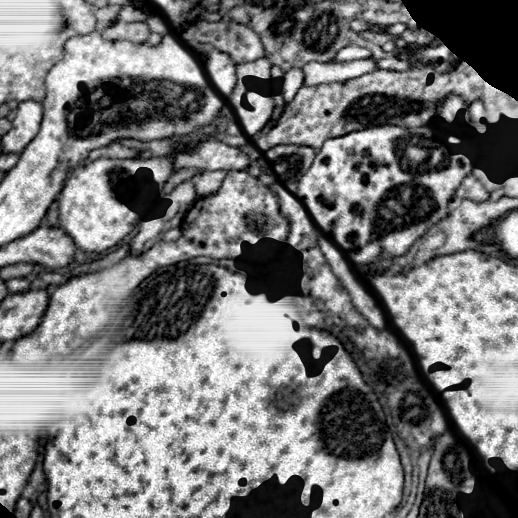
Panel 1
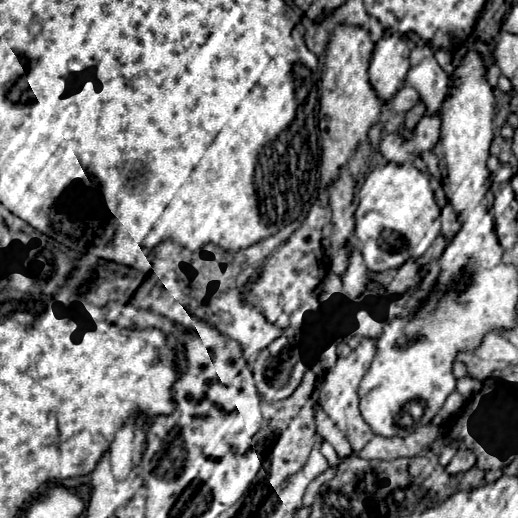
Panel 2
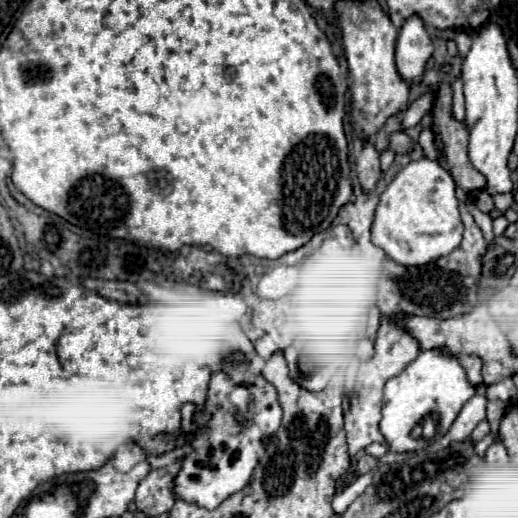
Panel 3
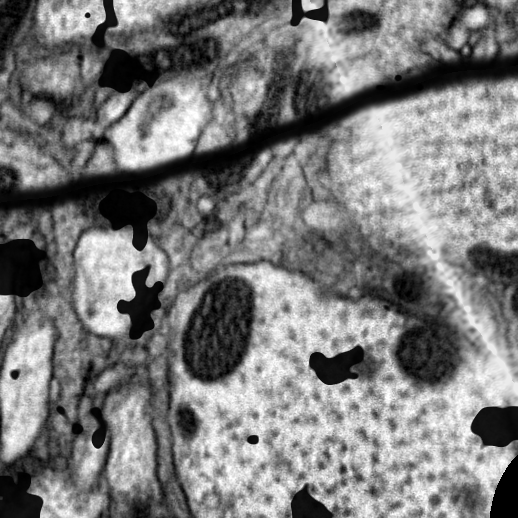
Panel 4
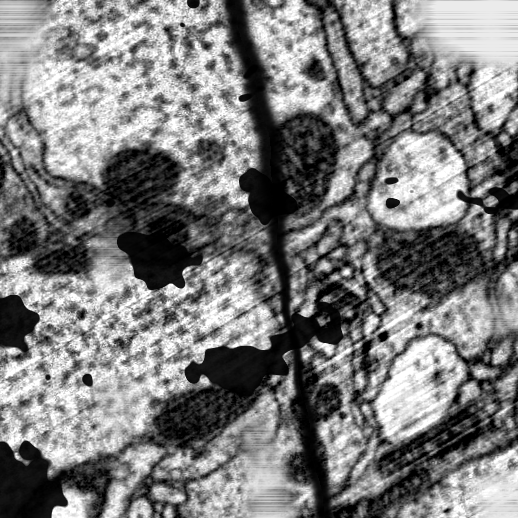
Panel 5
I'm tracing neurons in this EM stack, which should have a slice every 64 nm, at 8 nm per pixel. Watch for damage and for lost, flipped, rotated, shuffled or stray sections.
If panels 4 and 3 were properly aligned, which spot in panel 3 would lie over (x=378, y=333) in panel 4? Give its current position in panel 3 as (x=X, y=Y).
(x=154, y=216)

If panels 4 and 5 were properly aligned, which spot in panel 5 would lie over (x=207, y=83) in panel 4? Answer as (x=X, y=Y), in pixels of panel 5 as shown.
(x=382, y=434)

